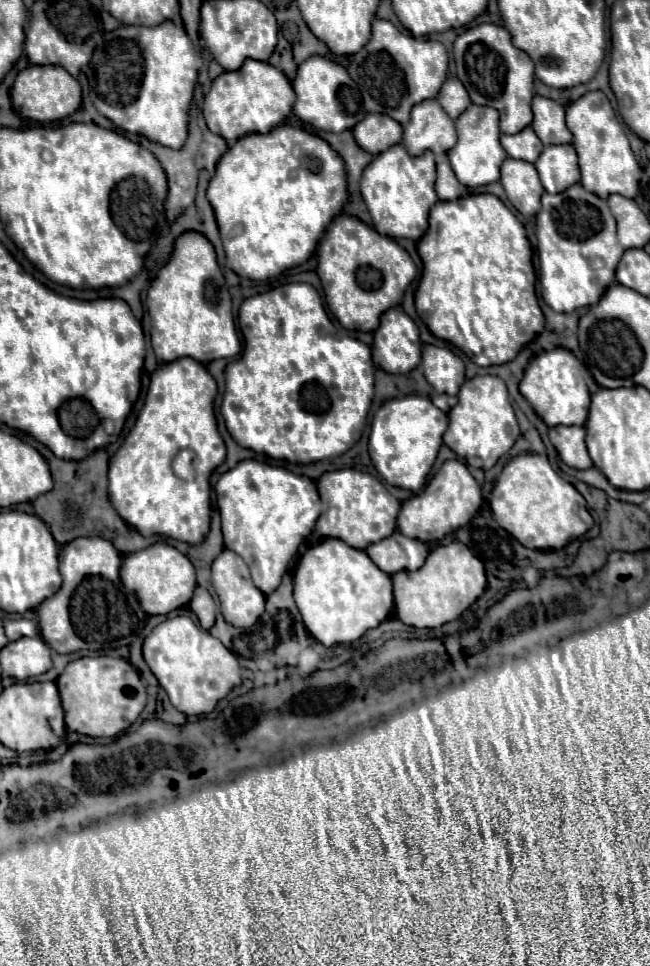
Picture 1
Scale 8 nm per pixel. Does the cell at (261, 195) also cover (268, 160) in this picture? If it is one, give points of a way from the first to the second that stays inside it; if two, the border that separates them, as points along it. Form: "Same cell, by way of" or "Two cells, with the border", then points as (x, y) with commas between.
Same cell, by way of (265, 176)

